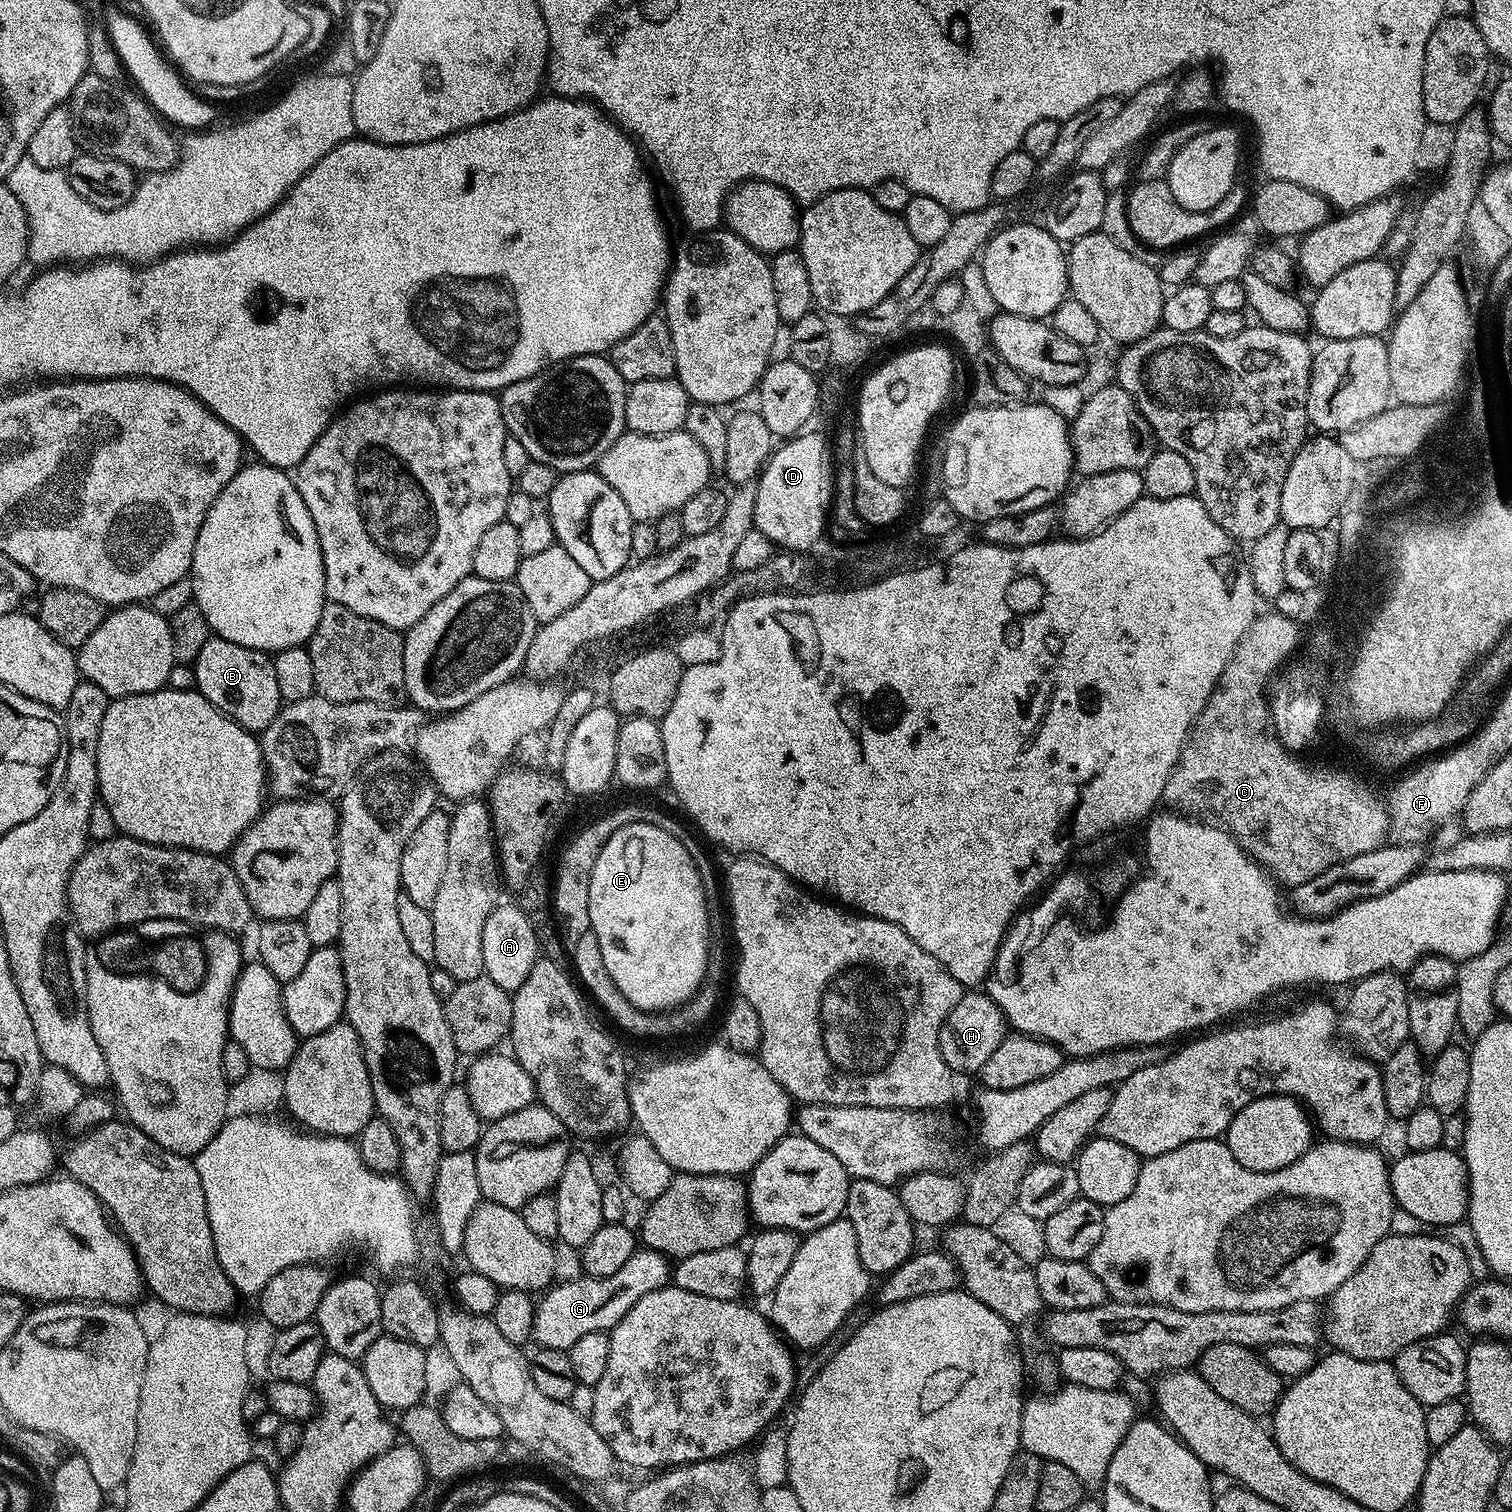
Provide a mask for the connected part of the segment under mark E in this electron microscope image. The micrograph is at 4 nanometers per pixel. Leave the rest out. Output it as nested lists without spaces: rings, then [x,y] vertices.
[[[644,820],[630,822],[622,825],[621,828],[616,828],[614,834],[610,834],[610,838],[606,838],[598,858],[594,858],[592,861],[594,868],[587,870],[590,874],[590,928],[591,932],[597,936],[598,947],[602,950],[602,962],[606,962],[606,971],[610,974],[610,978],[614,978],[614,986],[618,986],[618,990],[622,990],[622,994],[626,994],[626,998],[630,998],[630,1002],[634,1002],[634,1006],[638,1006],[638,1010],[671,1012],[672,1009],[688,1003],[696,995],[700,983],[708,974],[710,953],[708,953],[708,900],[704,897],[707,896],[706,890],[702,886],[702,878],[694,866],[694,858],[690,858],[686,846],[682,846],[682,842],[678,842],[678,838],[674,838],[674,834],[666,834],[666,830],[662,830],[662,826],[650,826]]]

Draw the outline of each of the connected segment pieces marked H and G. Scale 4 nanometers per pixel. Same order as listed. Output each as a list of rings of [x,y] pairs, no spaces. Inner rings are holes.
[[[970,990],[964,994],[957,1006],[954,1006],[954,1010],[947,1016],[947,1020],[939,1032],[939,1052],[955,1075],[972,1074],[974,1076],[980,1072],[982,1066],[986,1064],[987,1059],[1001,1045],[1002,1041],[1008,1035],[1009,1030],[1010,1026],[1002,1014],[1001,1008],[993,1002],[991,995],[986,992],[982,994],[980,990]]]
[[[637,1250],[622,1267],[609,1276],[581,1275],[580,1280],[553,1283],[539,1297],[532,1327],[532,1340],[541,1349],[567,1350],[586,1334],[608,1332],[638,1302],[654,1290],[665,1287],[670,1280],[670,1260],[661,1252]]]

